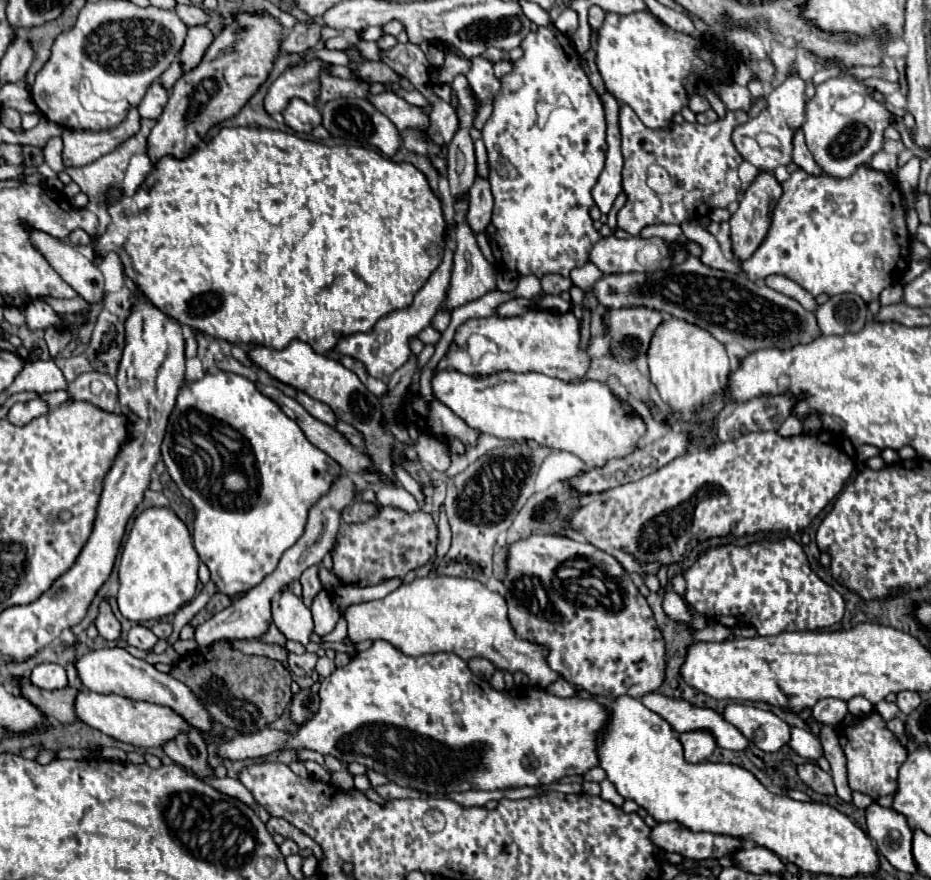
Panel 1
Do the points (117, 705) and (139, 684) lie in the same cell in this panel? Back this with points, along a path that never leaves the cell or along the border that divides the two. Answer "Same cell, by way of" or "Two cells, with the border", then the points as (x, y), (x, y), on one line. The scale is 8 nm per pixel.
Two cells, with the border (84, 687), (99, 694), (118, 694), (119, 696), (131, 698), (131, 700), (169, 707), (175, 711), (175, 714), (184, 718), (193, 728)

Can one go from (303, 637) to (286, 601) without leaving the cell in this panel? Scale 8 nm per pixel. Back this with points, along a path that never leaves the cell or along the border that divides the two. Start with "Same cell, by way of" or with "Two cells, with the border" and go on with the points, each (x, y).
Same cell, by way of (289, 621)

